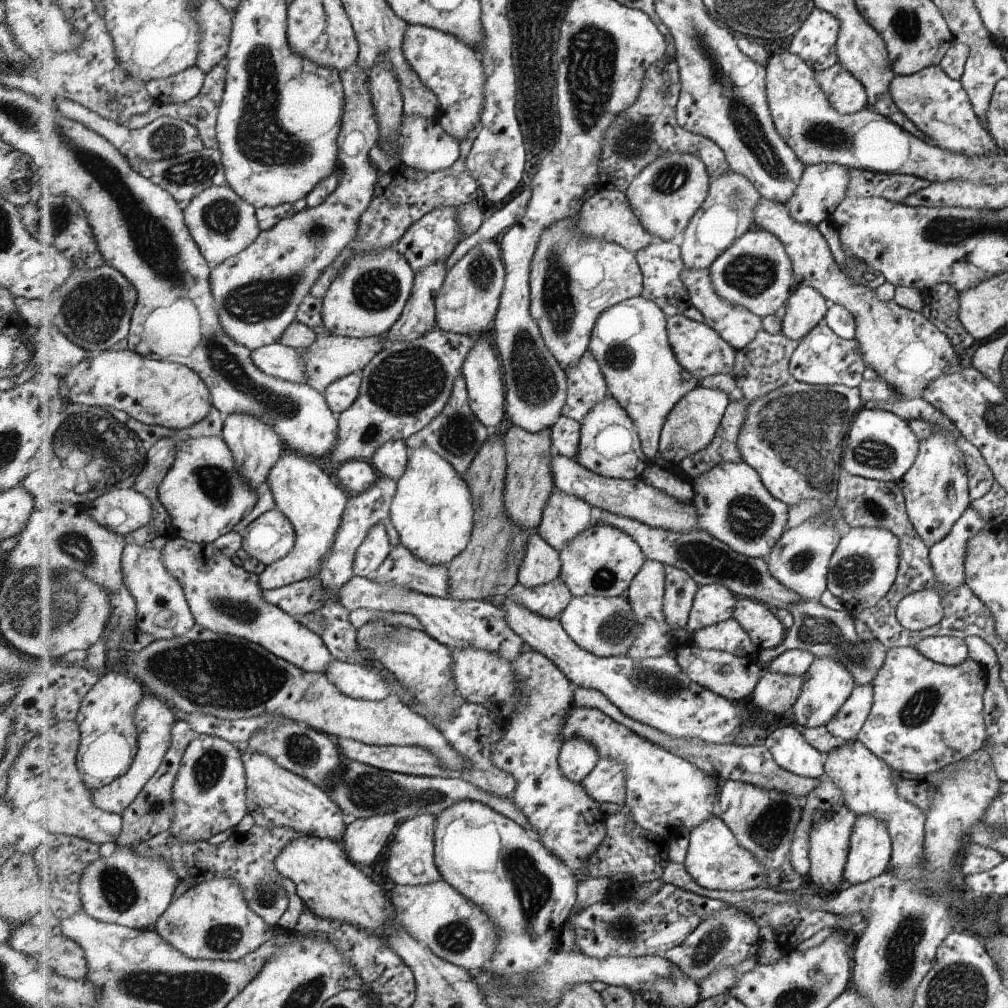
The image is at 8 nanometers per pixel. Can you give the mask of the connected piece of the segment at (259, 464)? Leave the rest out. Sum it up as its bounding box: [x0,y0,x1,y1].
[221,414,287,492]

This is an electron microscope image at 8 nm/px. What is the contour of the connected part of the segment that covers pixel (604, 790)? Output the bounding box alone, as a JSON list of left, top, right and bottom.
[582,758,627,803]

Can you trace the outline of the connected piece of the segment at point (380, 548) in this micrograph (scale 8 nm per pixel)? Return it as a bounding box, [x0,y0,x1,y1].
[353,524,393,577]

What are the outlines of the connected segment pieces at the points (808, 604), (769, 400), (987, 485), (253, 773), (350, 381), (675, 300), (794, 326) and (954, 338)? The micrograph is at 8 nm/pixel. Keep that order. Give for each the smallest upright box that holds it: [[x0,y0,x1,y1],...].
[[760,598,885,684],[737,380,865,507],[955,438,994,499],[241,745,350,843],[325,372,362,416],[636,240,692,317],[781,286,830,340],[920,284,974,350]]

